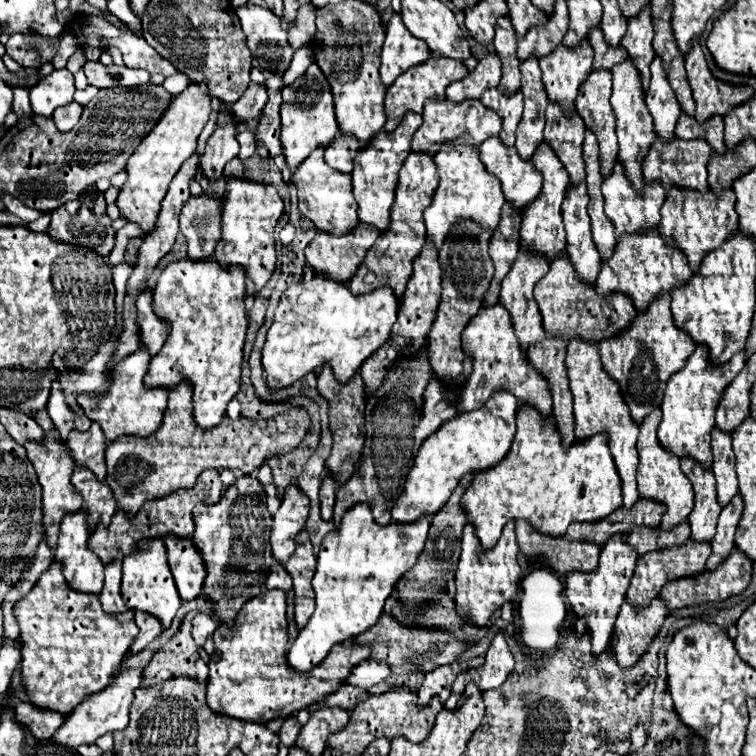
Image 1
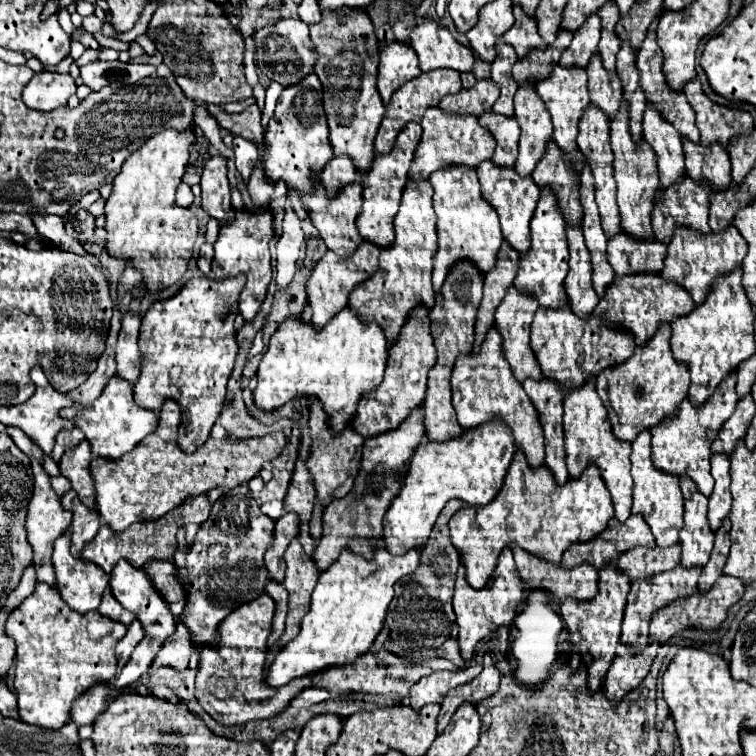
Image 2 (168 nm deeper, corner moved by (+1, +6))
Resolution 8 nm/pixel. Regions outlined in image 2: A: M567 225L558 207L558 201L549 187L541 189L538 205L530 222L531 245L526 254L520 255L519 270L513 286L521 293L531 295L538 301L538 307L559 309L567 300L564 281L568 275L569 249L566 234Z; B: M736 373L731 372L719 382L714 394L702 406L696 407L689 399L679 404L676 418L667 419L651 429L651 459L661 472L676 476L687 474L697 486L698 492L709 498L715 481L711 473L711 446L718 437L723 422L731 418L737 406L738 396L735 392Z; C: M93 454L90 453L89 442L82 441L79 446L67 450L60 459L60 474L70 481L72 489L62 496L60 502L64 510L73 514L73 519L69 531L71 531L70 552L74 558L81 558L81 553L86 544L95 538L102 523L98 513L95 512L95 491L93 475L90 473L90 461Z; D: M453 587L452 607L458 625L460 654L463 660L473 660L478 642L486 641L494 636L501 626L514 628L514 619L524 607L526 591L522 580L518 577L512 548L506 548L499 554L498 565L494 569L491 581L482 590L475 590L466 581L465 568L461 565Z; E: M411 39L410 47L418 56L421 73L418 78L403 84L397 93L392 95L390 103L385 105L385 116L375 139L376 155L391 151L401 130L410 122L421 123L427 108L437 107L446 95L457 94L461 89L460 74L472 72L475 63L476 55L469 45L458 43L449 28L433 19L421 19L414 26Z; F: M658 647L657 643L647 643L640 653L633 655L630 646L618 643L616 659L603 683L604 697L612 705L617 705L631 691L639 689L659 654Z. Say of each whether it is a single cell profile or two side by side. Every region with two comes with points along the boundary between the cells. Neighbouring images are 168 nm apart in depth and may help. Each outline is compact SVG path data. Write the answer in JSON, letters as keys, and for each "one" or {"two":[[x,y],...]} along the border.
{"A":"one","B":"one","C":{"two":[[71,489],[75,491],[77,497],[88,508],[94,509]]},"D":"one","E":{"two":[[421,73],[439,68],[449,68],[459,74]]},"F":"one"}

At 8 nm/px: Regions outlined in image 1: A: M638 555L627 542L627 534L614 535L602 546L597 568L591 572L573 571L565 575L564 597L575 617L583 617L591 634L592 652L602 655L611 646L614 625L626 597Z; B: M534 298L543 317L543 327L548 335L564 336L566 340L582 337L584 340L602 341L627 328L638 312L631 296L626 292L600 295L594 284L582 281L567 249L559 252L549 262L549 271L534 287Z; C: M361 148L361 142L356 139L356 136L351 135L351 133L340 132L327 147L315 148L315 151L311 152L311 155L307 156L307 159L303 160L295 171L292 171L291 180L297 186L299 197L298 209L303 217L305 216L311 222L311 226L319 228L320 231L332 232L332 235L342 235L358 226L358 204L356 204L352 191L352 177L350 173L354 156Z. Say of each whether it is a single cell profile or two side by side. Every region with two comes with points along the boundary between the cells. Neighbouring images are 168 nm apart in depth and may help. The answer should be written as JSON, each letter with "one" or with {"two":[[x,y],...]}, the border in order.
{"A":"one","B":"one","C":{"two":[[325,147],[323,152],[324,160],[336,170],[349,173]]}}

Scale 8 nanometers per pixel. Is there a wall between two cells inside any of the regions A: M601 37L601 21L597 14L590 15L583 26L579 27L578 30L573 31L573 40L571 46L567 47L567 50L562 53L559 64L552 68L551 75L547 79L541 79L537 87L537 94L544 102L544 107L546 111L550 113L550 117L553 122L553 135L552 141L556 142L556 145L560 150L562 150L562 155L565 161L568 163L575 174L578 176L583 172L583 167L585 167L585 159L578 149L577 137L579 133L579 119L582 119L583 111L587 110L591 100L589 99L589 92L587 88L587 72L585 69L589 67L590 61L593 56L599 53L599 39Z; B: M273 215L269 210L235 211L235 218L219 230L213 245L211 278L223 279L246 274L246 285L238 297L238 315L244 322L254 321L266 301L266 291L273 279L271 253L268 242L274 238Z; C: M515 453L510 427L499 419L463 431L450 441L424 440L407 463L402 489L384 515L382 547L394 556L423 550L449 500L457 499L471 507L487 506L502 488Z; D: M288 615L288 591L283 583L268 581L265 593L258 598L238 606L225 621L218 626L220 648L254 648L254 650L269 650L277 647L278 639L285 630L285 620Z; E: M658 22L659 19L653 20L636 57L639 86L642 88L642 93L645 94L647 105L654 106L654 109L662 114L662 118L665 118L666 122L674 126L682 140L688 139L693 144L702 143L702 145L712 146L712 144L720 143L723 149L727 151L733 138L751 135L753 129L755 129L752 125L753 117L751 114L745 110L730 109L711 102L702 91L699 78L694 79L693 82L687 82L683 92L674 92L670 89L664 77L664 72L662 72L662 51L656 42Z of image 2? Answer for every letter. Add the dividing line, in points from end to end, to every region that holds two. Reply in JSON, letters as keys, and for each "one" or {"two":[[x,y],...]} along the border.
{"A":{"two":[[559,62],[564,66],[580,66],[584,69]]},"B":"one","C":"one","D":{"two":[[265,593],[274,602],[271,630],[266,640],[268,647]]},"E":{"two":[[683,92],[694,112],[694,125],[700,136],[700,142]]}}

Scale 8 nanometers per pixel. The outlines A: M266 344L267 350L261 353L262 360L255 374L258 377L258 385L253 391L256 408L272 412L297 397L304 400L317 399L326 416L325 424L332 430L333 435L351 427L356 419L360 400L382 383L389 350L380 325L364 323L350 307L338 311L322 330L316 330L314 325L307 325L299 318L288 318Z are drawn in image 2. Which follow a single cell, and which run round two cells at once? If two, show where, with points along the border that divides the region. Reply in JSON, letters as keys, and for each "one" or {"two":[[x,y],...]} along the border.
{"A":"one"}

